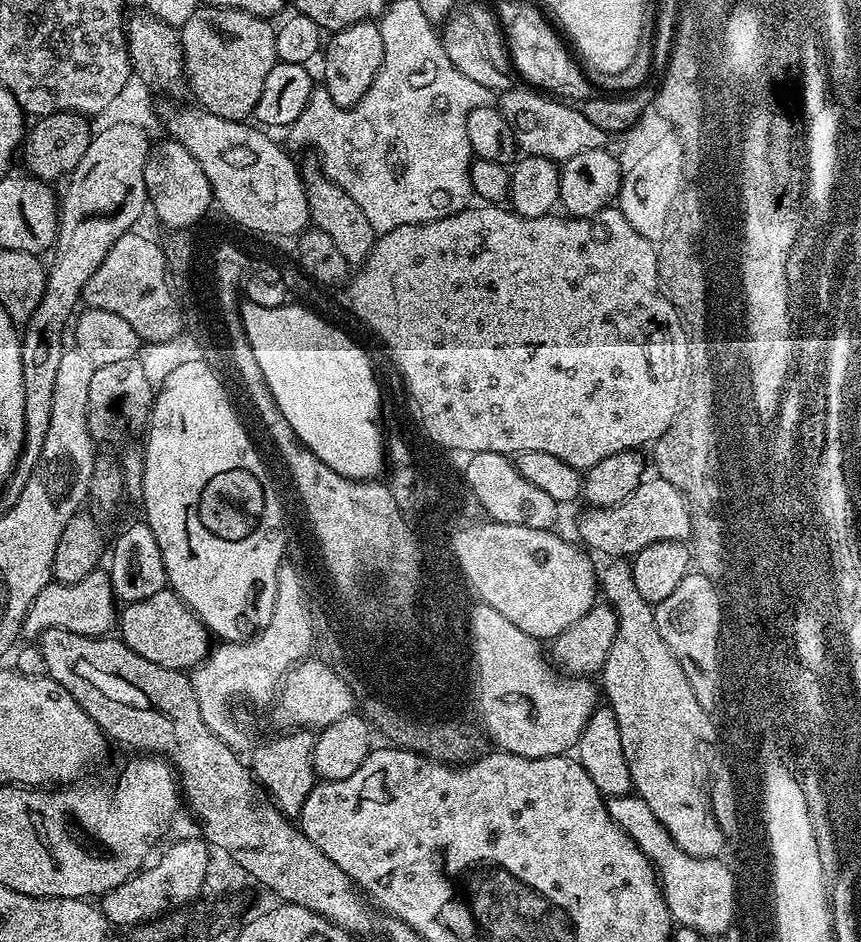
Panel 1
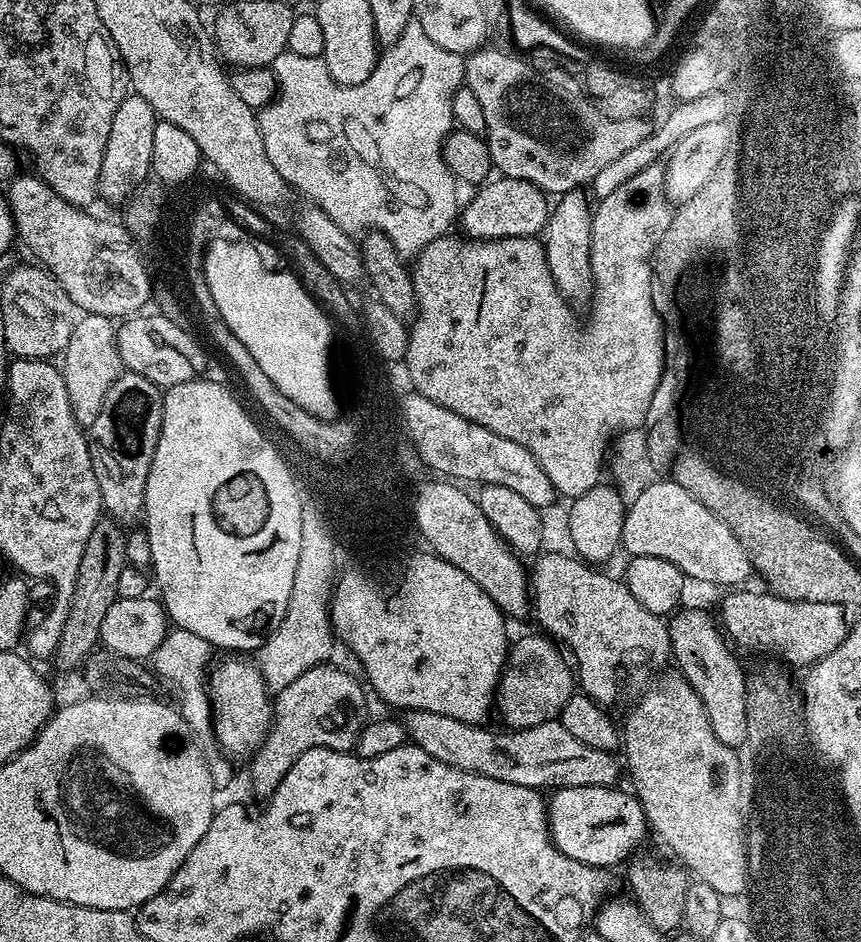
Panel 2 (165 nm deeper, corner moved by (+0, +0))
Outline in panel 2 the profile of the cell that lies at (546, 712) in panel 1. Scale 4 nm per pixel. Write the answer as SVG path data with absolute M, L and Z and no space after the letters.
M434 555L431 560L412 560L412 565L408 567L408 572L402 578L402 582L400 583L400 588L398 590L385 590L384 588L375 588L374 581L372 580L364 580L364 576L359 576L356 572L352 572L351 574L344 575L344 584L340 584L340 589L336 592L336 604L330 609L330 615L332 618L332 627L334 629L335 635L338 637L339 643L340 640L345 644L346 647L349 648L350 651L353 652L354 655L360 659L360 664L364 667L364 672L368 675L367 683L370 685L372 683L372 688L377 692L378 695L381 696L382 699L385 700L388 704L393 704L394 707L400 708L399 710L407 710L409 708L413 708L414 710L430 710L434 714L446 714L446 718L458 718L458 722L466 722L467 724L475 724L477 726L483 725L485 723L484 720L488 716L488 711L491 713L494 708L494 697L496 694L496 683L500 681L500 673L504 671L504 662L508 655L508 650L510 647L510 639L508 640L508 636L504 633L504 620L506 621L505 613L501 612L500 607L495 604L488 597L488 595L480 589L479 586L473 580L470 579L466 574L462 574L462 570L458 570L458 566L452 565L448 568L450 562L444 561L442 564L436 564L436 561L440 557Z

